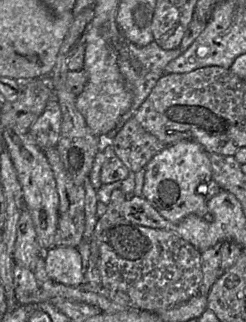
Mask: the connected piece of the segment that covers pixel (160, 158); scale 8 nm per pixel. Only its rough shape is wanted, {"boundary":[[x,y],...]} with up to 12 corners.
{"boundary":[[165,146],[143,170],[141,196],[170,222],[212,222],[207,152]]}

